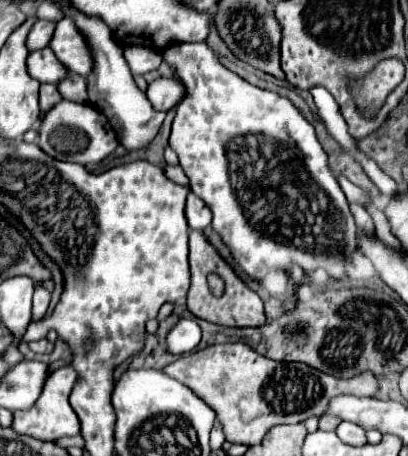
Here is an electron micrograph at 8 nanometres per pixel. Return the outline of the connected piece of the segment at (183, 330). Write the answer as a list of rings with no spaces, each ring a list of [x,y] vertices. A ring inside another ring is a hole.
[[[181,317],[165,337],[165,347],[173,355],[183,355],[191,353],[199,345],[199,341],[201,341],[201,329],[197,321]]]

